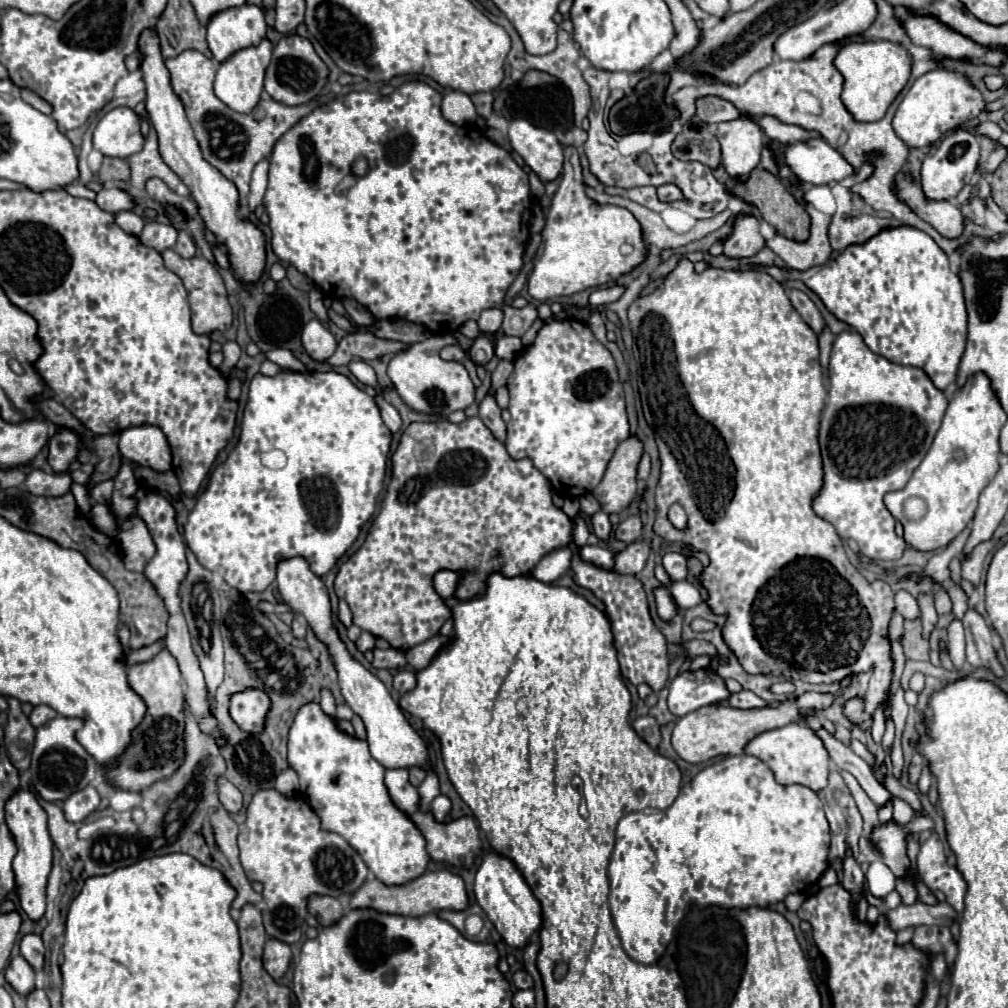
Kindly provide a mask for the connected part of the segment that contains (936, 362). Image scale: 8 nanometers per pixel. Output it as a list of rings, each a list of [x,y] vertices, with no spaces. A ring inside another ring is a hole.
[[[896,226],[896,228],[882,228],[876,236],[872,236],[870,240],[866,240],[864,244],[852,244],[848,246],[844,252],[840,252],[836,258],[832,258],[830,262],[822,264],[822,266],[814,266],[814,268],[808,268],[804,272],[800,270],[792,270],[792,268],[780,268],[780,266],[764,266],[764,270],[776,278],[780,284],[784,284],[788,278],[794,280],[794,278],[800,278],[812,292],[816,292],[820,296],[820,300],[824,302],[824,306],[842,322],[850,324],[856,332],[860,332],[860,336],[866,340],[866,346],[874,352],[874,354],[880,354],[884,358],[888,358],[890,362],[896,362],[896,364],[902,364],[902,366],[914,366],[914,368],[922,368],[930,380],[934,382],[936,388],[944,390],[948,384],[956,382],[956,376],[958,376],[958,364],[960,364],[960,358],[962,358],[962,352],[964,352],[964,346],[966,346],[967,340],[967,311],[965,306],[965,299],[963,294],[963,286],[958,276],[958,272],[952,272],[950,266],[948,266],[948,256],[944,254],[944,250],[922,230],[914,228],[914,226]]]

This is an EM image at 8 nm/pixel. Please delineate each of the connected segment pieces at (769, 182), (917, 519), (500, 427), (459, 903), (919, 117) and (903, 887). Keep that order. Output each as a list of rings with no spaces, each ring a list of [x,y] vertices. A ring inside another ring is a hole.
[[[756,168],[752,174],[750,174],[750,180],[746,184],[730,184],[728,192],[738,198],[738,200],[746,200],[750,204],[754,204],[758,208],[758,212],[762,214],[762,218],[772,226],[776,228],[776,232],[784,238],[790,238],[794,242],[806,242],[808,236],[810,236],[810,216],[806,214],[804,206],[788,192],[786,184],[776,178],[774,174],[762,170],[762,168]]]
[[[984,372],[972,374],[962,388],[958,388],[952,398],[948,400],[948,408],[942,420],[940,430],[936,432],[936,438],[924,456],[922,464],[914,470],[910,482],[896,492],[886,494],[884,504],[892,512],[896,520],[902,522],[904,526],[904,540],[916,548],[916,550],[936,550],[948,546],[964,528],[966,524],[974,518],[976,506],[978,506],[978,496],[984,490],[984,486],[996,476],[998,472],[998,434],[1006,422],[1006,412],[1002,410],[996,392],[992,390],[990,378]],[[958,450],[964,452],[964,458],[958,460]]]
[[[486,394],[484,400],[478,404],[478,416],[490,428],[490,432],[494,434],[496,440],[500,440],[500,442],[506,440],[506,424],[500,418],[500,406],[496,404],[492,394]]]
[[[434,870],[424,872],[418,878],[400,884],[400,886],[386,886],[380,880],[364,882],[350,900],[350,908],[374,908],[386,914],[402,914],[402,916],[424,916],[438,910],[466,910],[468,908],[468,894],[464,888],[462,876],[450,870]]]
[[[940,68],[920,76],[912,84],[912,88],[908,90],[894,114],[892,128],[908,148],[922,148],[934,144],[948,130],[958,128],[958,124],[976,118],[980,112],[984,112],[984,108],[986,104],[982,100],[982,94],[976,88],[972,88],[968,78],[956,76],[954,72]]]
[[[896,880],[896,892],[902,898],[902,904],[914,904],[916,896],[914,896],[914,888],[910,888],[910,884],[902,884],[902,880]]]

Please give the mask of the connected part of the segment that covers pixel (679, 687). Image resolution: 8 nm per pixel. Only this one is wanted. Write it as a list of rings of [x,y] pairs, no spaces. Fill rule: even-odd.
[[[706,668],[678,674],[668,690],[668,710],[674,716],[686,716],[688,712],[694,712],[702,706],[720,704],[730,698],[724,678]]]

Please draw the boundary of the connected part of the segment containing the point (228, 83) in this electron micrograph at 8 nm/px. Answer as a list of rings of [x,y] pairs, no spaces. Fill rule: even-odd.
[[[264,38],[258,46],[250,46],[250,48],[242,48],[238,52],[234,52],[228,60],[224,60],[218,68],[216,74],[216,82],[214,82],[214,92],[216,96],[232,110],[248,114],[254,110],[254,106],[260,100],[262,94],[262,84],[264,84],[264,72],[266,72],[266,64],[270,62],[272,56],[272,42],[268,38]]]

